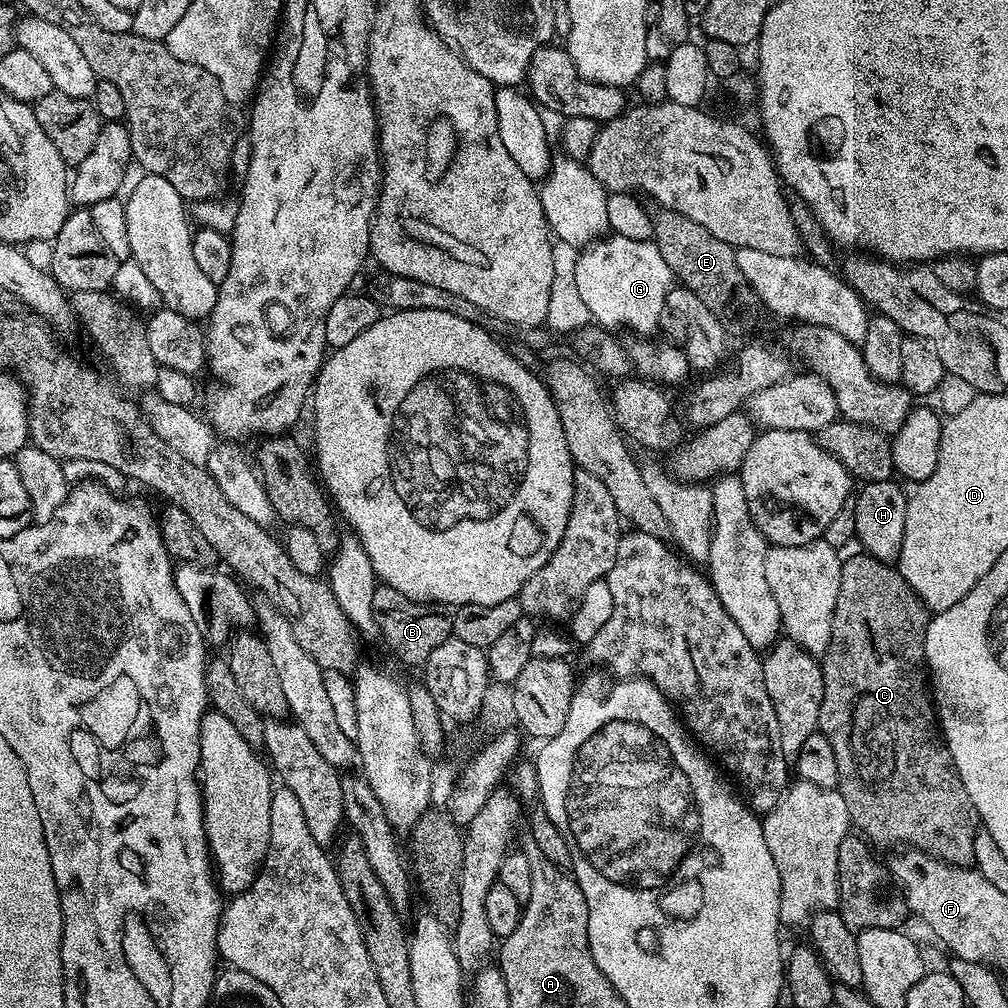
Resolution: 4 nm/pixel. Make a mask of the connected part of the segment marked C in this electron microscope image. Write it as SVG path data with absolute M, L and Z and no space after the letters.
M867 554L859 555L852 556L849 560L847 557L840 565L838 602L834 606L830 646L824 651L822 657L824 693L822 694L822 710L818 710L818 722L820 723L818 730L834 748L834 762L838 762L839 780L836 789L846 802L848 818L854 825L855 831L867 837L873 845L904 844L900 846L908 850L925 852L928 856L933 856L959 868L967 868L975 858L974 840L978 831L978 817L974 810L974 802L970 802L970 794L966 794L966 786L962 786L962 778L956 772L952 755L944 742L941 729L938 727L938 713L931 698L925 658L926 630L930 613L924 603L920 601L919 594L901 578L899 571L891 563L876 560Z

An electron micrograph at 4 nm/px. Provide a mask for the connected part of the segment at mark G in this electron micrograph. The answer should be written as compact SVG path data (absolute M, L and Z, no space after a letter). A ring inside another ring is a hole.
M612 234L585 247L577 258L578 291L591 319L602 328L654 331L660 324L660 315L665 315L667 296L673 287L670 266L666 266L666 258L662 258L652 240L635 241Z

